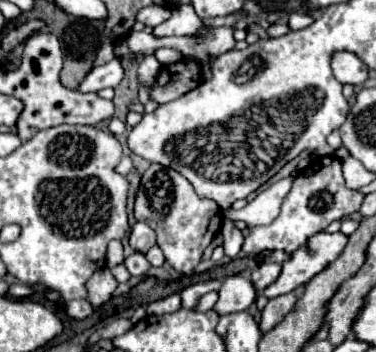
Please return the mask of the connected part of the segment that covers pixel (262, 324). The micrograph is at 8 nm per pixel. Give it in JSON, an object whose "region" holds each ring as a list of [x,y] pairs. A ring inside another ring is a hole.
{"region":[[[299,286],[297,290],[289,292],[289,294],[283,294],[283,296],[277,296],[277,298],[271,298],[261,314],[261,320],[259,320],[259,330],[265,334],[269,330],[273,330],[297,304],[297,300],[301,298],[305,286]]]}

